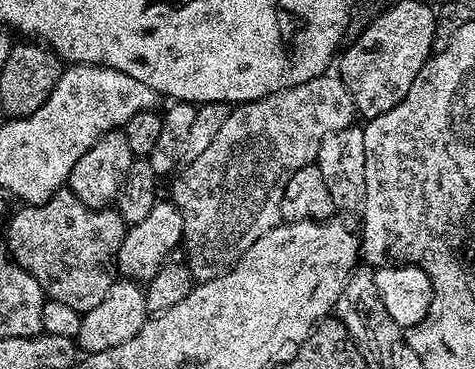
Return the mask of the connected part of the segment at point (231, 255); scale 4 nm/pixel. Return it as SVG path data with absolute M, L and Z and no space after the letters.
M337 75L308 79L308 83L300 83L296 87L276 91L259 101L246 101L243 105L231 108L228 120L224 127L220 127L211 145L202 154L196 155L192 163L181 166L180 172L173 178L174 186L169 193L182 216L184 231L181 248L186 249L184 260L195 282L211 281L231 269L240 255L244 255L244 251L248 251L248 247L260 239L260 235L280 224L280 199L284 199L284 187L288 187L288 179L292 179L300 167L317 162L320 143L329 133L353 125L355 121L354 100Z

